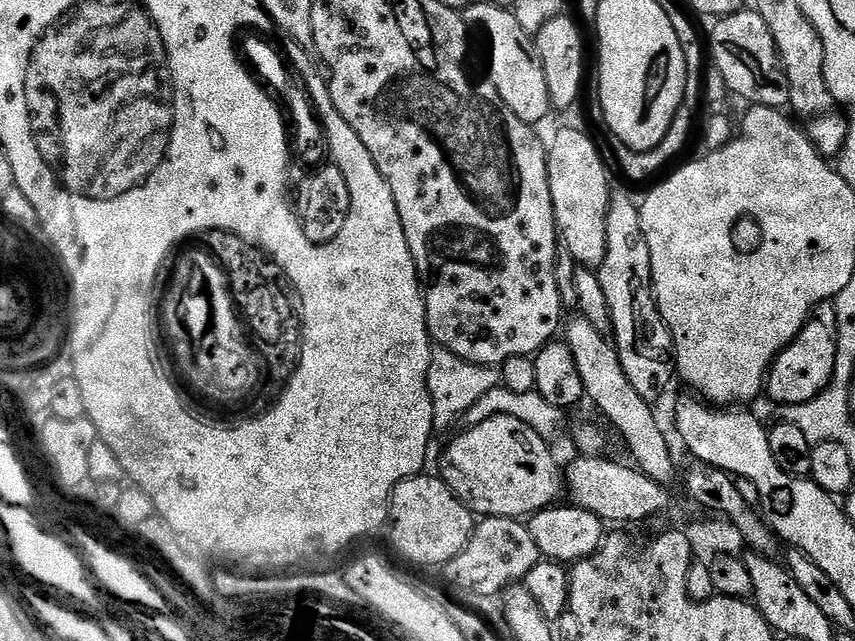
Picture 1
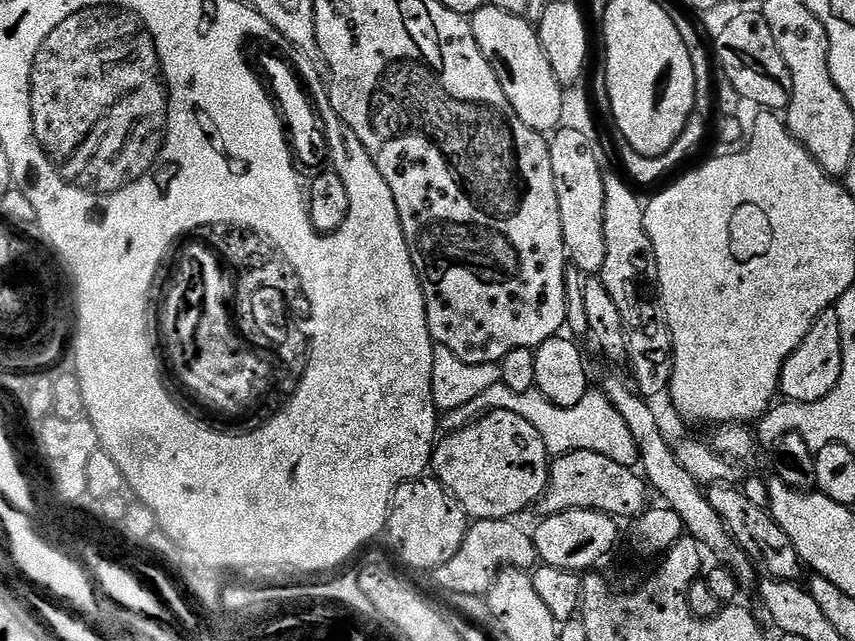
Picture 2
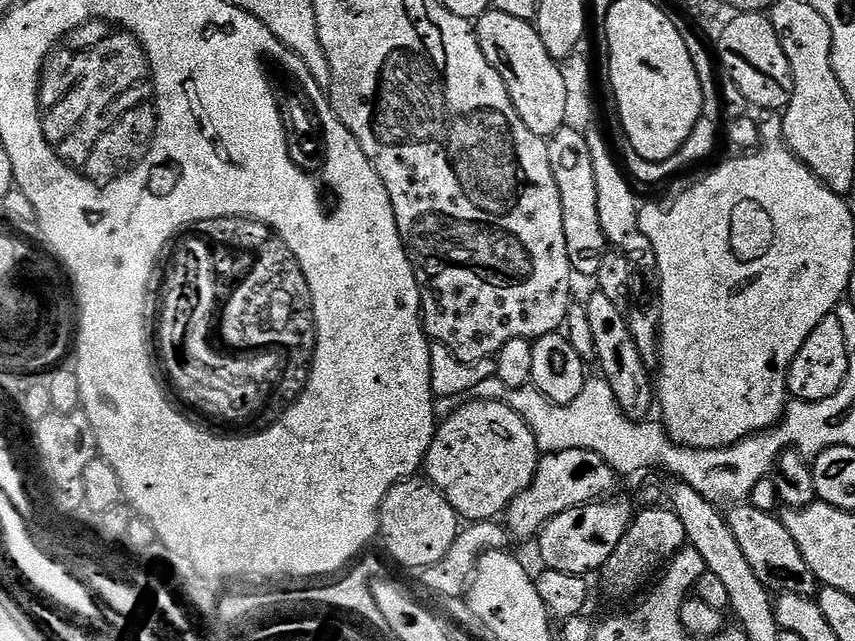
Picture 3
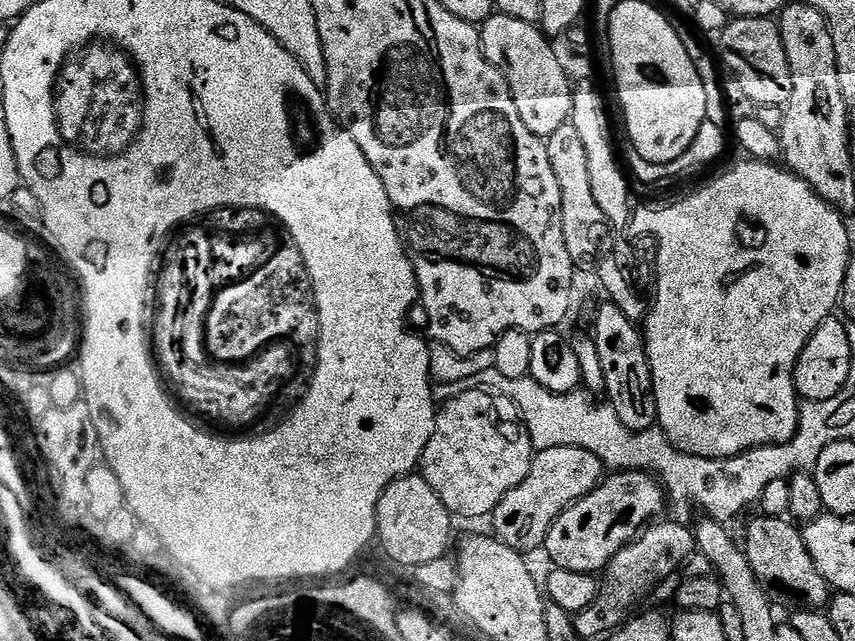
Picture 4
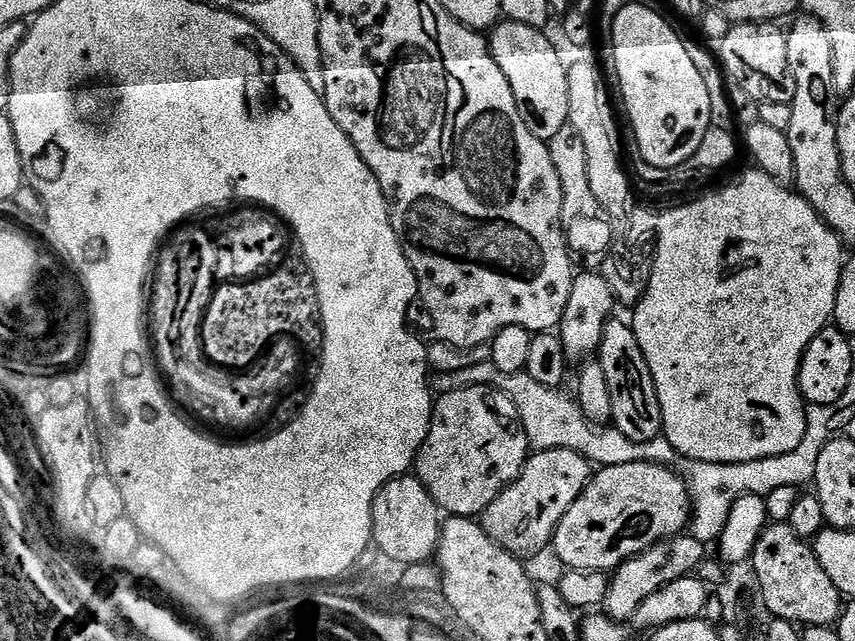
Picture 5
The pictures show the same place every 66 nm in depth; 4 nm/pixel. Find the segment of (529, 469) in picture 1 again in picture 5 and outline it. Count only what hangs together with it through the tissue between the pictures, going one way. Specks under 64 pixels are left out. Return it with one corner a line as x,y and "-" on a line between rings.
479,384
456,388
453,392
442,392
435,397
430,430
426,434
426,442
422,442
420,452
416,455
414,475
422,482
422,486
426,486
430,498
434,498
441,513
476,518
487,510
494,498
498,498
504,487
520,477
529,455
528,439
512,399
496,388

